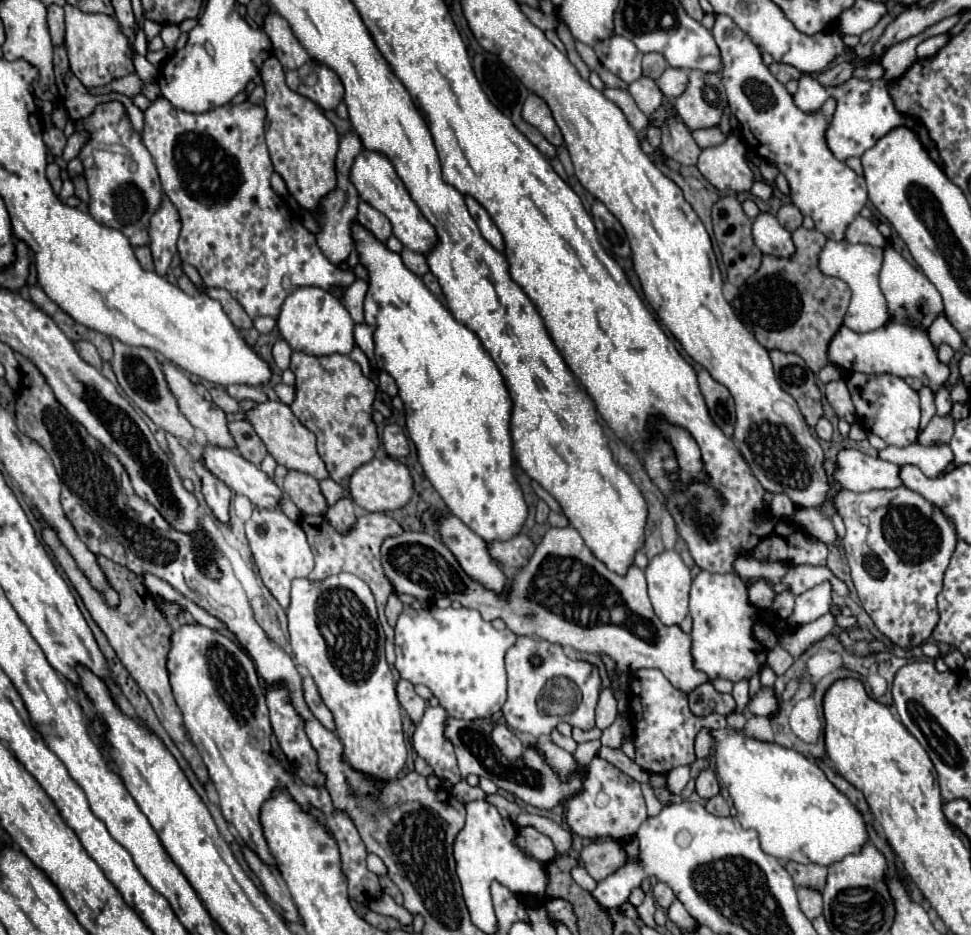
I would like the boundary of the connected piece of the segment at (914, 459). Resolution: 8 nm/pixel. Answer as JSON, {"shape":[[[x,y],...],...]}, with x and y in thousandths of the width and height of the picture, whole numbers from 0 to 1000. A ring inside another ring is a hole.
{"shape":[[[941,474],[935,478],[912,478],[910,482],[906,482],[906,491],[917,493],[921,497],[945,497],[954,510],[962,512],[980,493],[980,482],[976,476],[952,478],[947,474]]]}

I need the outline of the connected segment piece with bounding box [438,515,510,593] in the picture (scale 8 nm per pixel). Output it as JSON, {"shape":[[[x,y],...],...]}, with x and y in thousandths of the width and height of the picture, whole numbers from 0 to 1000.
{"shape":[[[451,551],[451,555],[453,555],[455,581],[470,594],[472,602],[476,604],[476,609],[478,609],[488,621],[496,624],[496,626],[503,628],[503,630],[509,630],[509,632],[517,634],[517,630],[519,630],[525,621],[519,617],[519,613],[517,613],[517,611],[513,609],[513,604],[507,600],[507,596],[505,596],[505,591],[503,591],[503,587],[501,587],[498,576],[492,574],[488,568],[484,568],[484,566],[482,566],[472,553],[468,553],[468,551],[463,551],[463,553],[459,553],[459,555],[455,555],[455,553]]]}

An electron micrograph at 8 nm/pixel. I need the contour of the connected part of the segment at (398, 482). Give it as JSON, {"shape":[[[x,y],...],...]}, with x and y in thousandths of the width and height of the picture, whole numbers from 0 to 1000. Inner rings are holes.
{"shape":[[[385,489],[381,495],[377,495],[365,504],[358,523],[360,523],[363,536],[371,544],[375,544],[379,549],[400,549],[400,547],[408,547],[408,544],[416,542],[422,536],[422,532],[426,527],[426,514],[416,495],[412,495],[404,489]]]}

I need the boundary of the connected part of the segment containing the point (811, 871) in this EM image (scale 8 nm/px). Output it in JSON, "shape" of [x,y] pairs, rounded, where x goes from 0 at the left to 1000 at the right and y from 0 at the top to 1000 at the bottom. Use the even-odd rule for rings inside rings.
{"shape":[[[809,923],[809,932],[816,936],[820,949],[834,949],[840,953],[849,953],[849,942],[853,936],[853,927],[847,925],[824,925],[824,923]]]}

